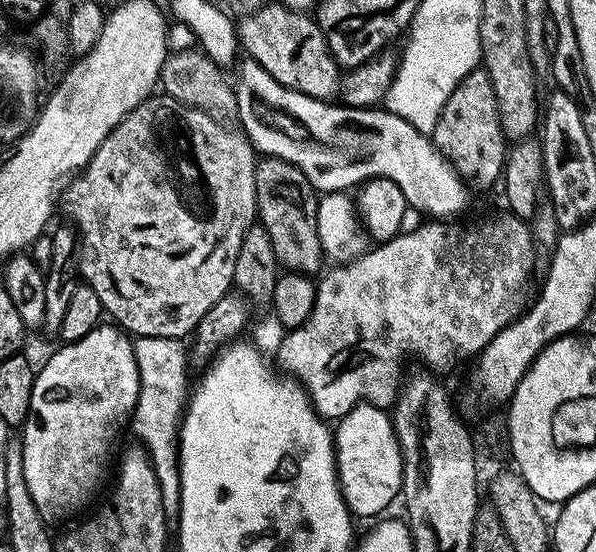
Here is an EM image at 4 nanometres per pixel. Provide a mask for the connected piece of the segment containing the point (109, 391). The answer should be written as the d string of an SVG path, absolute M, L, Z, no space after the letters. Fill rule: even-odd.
M99 324L84 339L63 344L34 375L30 410L21 430L24 479L32 502L46 523L62 521L78 513L98 493L106 468L111 468L110 452L118 441L118 432L131 420L137 406L138 371L131 338L113 324Z

